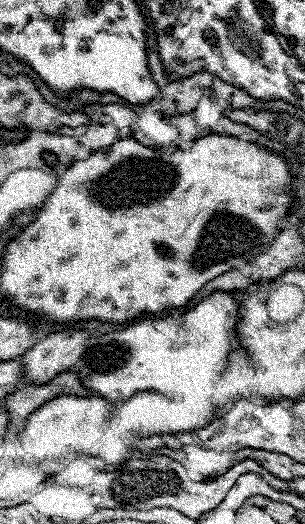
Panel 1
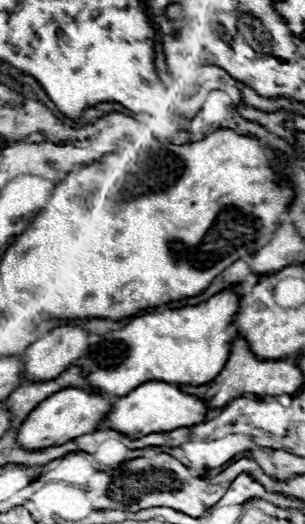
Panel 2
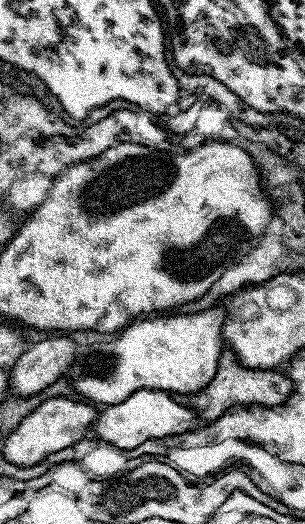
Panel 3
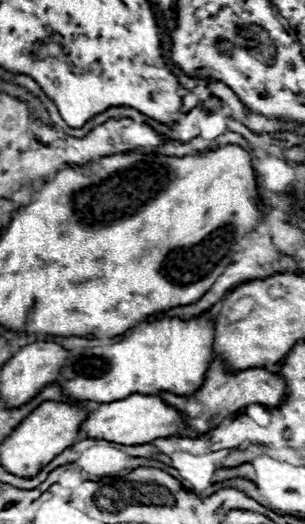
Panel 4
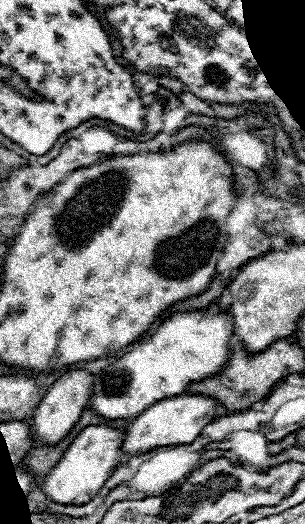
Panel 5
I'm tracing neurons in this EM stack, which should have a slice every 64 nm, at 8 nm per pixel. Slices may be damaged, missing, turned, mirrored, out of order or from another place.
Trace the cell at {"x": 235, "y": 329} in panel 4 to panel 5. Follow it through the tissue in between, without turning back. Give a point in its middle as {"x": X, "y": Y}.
{"x": 286, "y": 283}

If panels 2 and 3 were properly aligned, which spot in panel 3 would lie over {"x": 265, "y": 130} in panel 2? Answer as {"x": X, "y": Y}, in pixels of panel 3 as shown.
{"x": 261, "y": 137}

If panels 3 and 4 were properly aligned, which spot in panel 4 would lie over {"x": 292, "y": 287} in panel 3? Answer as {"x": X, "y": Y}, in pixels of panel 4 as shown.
{"x": 293, "y": 282}

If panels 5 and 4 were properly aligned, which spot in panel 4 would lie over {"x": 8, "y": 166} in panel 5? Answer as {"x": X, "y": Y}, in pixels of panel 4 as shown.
{"x": 38, "y": 130}

